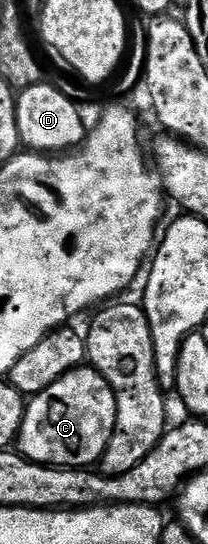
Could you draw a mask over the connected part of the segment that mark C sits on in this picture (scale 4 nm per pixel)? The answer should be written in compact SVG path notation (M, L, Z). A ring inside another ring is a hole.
M83 364L77 370L69 370L52 388L33 395L26 403L26 415L16 439L17 449L29 462L39 462L42 466L60 466L63 468L90 468L101 459L112 440L116 428L116 396L104 380L100 371Z

